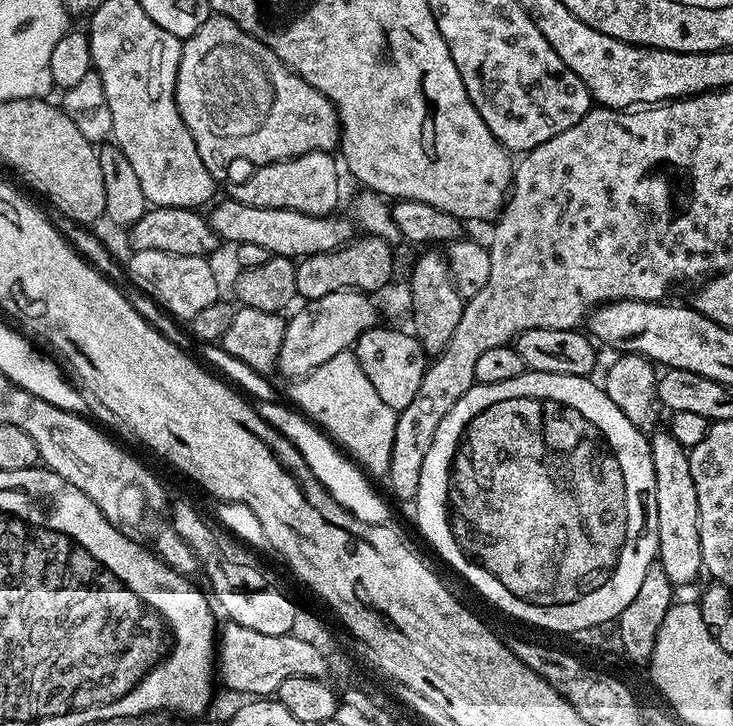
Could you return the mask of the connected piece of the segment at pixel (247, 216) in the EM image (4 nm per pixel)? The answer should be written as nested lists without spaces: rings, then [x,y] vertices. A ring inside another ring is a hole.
[[[231,198],[223,199],[217,199],[211,205],[212,212],[207,213],[207,218],[208,225],[225,245],[253,244],[264,247],[269,256],[303,258],[340,248],[354,236],[353,221],[348,218],[343,220],[340,214],[311,216],[298,214],[298,210],[270,210],[262,206],[246,206],[246,202]]]

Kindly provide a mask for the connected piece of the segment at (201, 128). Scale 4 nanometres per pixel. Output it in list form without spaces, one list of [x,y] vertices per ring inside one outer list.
[[[219,14],[209,15],[208,21],[193,36],[187,37],[183,41],[176,75],[176,105],[198,146],[198,155],[202,157],[206,170],[210,170],[210,174],[217,178],[223,177],[224,168],[230,167],[232,160],[249,160],[249,165],[252,166],[273,164],[279,160],[289,160],[295,156],[301,156],[307,152],[332,152],[340,142],[340,119],[336,113],[336,107],[318,90],[314,90],[314,86],[307,84],[298,73],[288,69],[274,54],[274,50],[270,50],[260,40],[246,34],[230,18]]]

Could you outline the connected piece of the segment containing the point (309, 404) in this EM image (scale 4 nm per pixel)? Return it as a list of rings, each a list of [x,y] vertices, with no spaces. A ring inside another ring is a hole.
[[[355,351],[334,354],[330,362],[322,362],[322,366],[293,384],[296,385],[292,388],[291,403],[312,424],[323,429],[365,473],[387,477],[398,414],[378,398],[374,386],[370,386],[370,378],[366,378],[362,366],[358,366]]]

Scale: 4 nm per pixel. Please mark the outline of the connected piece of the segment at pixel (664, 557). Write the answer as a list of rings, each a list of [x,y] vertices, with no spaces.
[[[666,430],[651,433],[650,454],[654,462],[654,502],[658,502],[658,563],[666,570],[666,578],[674,586],[688,584],[696,575],[701,575],[702,544],[698,526],[698,490],[694,490],[694,474],[690,474],[689,449],[684,448]]]

